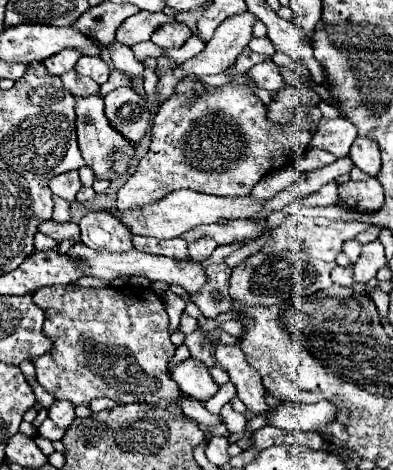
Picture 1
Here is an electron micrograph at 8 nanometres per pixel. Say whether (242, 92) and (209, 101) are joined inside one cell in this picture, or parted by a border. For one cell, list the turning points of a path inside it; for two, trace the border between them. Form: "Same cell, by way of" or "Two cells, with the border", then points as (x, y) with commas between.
Same cell, by way of (225, 97)

